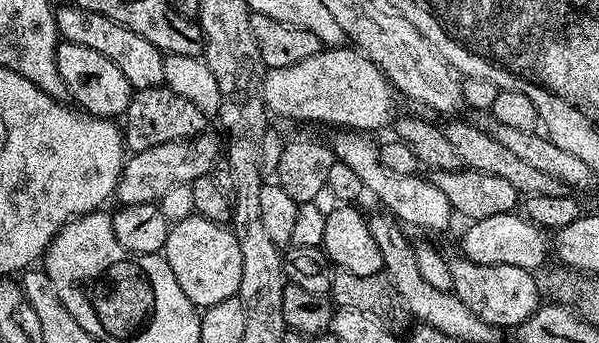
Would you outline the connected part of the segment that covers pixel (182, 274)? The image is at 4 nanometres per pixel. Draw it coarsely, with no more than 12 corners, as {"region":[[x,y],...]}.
{"region":[[190,214],[161,253],[196,308],[238,295],[241,244]]}

